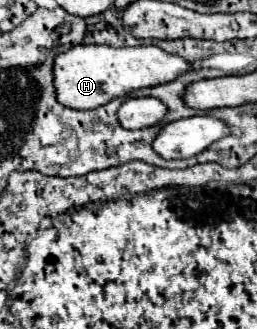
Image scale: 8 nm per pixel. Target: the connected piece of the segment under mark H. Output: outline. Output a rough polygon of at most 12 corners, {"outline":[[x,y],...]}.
{"outline":[[155,45],[55,57],[57,99],[95,109],[193,69]]}

